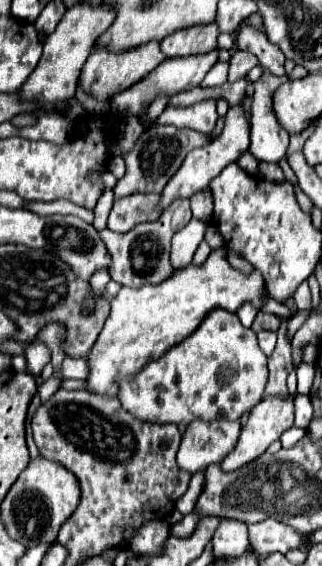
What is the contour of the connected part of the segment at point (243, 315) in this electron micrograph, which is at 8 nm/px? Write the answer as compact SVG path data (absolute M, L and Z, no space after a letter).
M246 303L238 310L237 316L243 326L250 328L255 319L255 316L257 315L257 312L258 311L250 304Z

